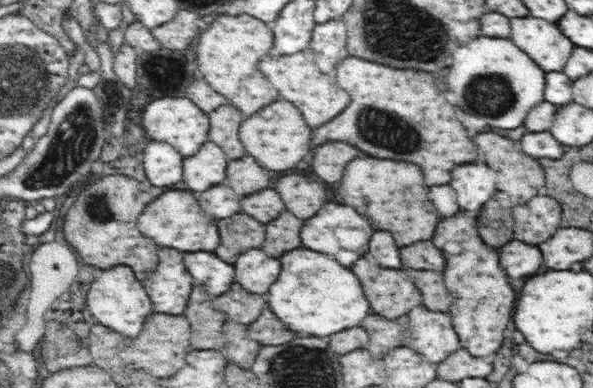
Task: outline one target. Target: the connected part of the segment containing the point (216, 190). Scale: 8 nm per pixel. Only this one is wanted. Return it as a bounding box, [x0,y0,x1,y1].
[193,184,242,218]

